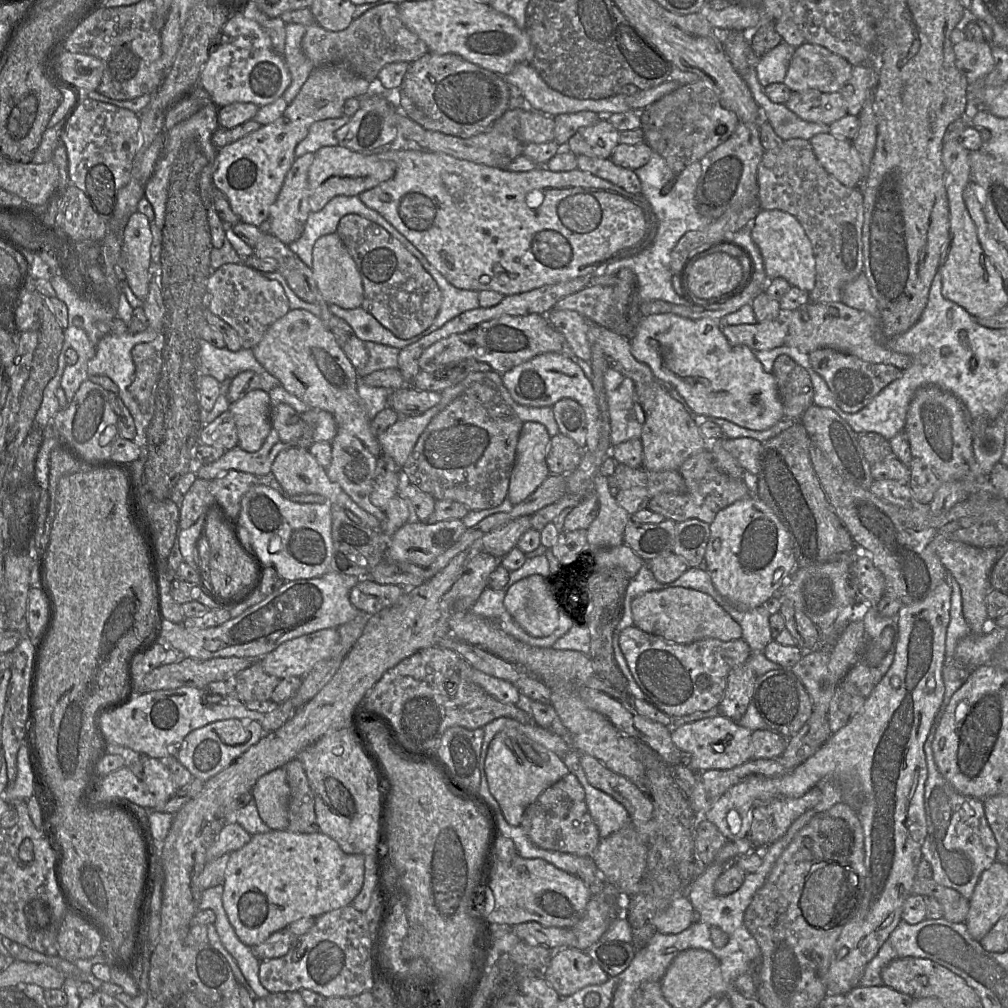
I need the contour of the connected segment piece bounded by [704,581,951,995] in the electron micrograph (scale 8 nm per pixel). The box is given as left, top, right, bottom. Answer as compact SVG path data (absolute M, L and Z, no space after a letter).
M945 581L939 584L924 600L911 605L903 605L897 613L898 641L893 662L888 671L875 686L862 708L854 716L854 718L839 731L833 733L814 755L809 757L804 763L795 769L789 770L786 774L780 777L770 779L749 779L732 787L722 795L722 797L714 804L711 810L709 810L704 817L704 819L713 823L728 841L745 839L748 838L748 832L751 825L751 810L756 804L776 798L798 798L804 795L812 787L820 784L822 781L825 781L829 778L836 780L841 791L841 802L847 804L855 811L863 829L865 852L865 886L857 912L856 906L854 905L853 907L848 908L843 914L844 919L848 921L843 925L841 934L834 946L832 960L827 973L827 995L846 995L853 988L860 985L860 980L863 976L866 965L875 957L879 949L889 938L890 934L902 919L901 915L904 902L911 895L911 888L915 878L917 877L916 871L922 859L921 846L925 840L925 837L927 836L927 822L924 807L924 791L925 783L927 780L927 765L923 747L944 698L945 687L943 683L942 672L946 662L945 645L947 627L950 620L950 602L951 587Z

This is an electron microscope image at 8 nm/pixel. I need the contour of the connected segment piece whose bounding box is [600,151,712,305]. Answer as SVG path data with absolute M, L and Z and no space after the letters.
M652 152L647 164L634 170L641 181L641 194L646 198L656 218L656 233L649 246L638 254L623 258L605 267L600 273L615 275L623 268L631 269L636 277L637 291L642 302L662 300L677 305L696 305L676 293L673 288L673 274L670 268L671 252L681 239L689 232L700 230L712 221L701 215L696 207L696 188L701 177L701 164L695 162L681 173L675 174L657 152Z

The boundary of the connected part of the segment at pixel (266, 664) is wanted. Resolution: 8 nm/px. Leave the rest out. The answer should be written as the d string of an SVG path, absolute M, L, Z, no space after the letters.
M336 628L321 629L310 634L288 640L275 650L260 658L264 671L279 679L304 677L318 662L326 659L339 640Z

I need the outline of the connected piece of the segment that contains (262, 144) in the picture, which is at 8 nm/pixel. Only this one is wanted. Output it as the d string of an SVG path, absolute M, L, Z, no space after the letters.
M345 65L316 67L278 119L220 148L213 173L214 186L225 195L240 221L258 227L267 221L270 208L296 159L295 148L307 136L310 126L317 121L343 116L347 99L362 98L372 90L373 82L358 76Z

